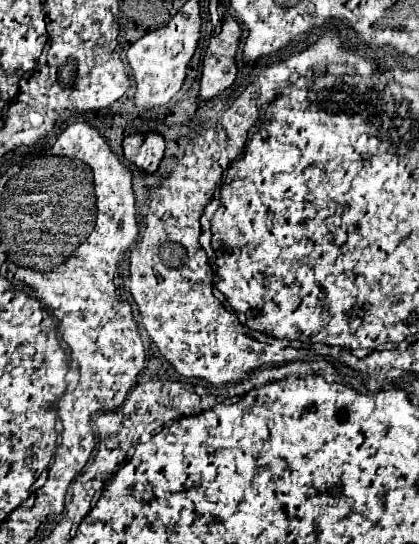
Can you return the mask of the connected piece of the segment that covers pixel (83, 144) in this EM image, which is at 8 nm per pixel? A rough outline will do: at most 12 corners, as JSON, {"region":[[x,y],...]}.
{"region":[[73,121],[55,159],[91,167],[95,215],[135,219],[131,171],[95,127]]}

